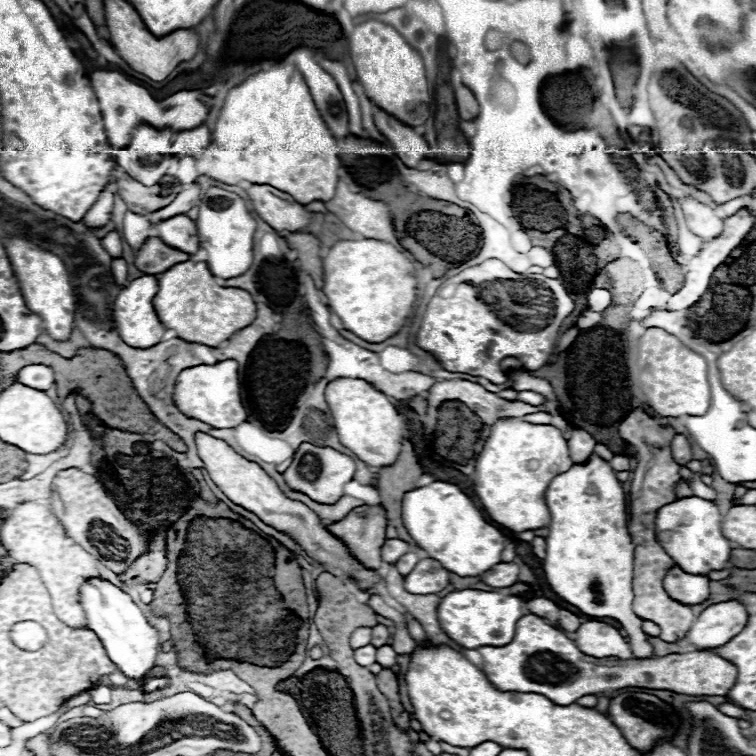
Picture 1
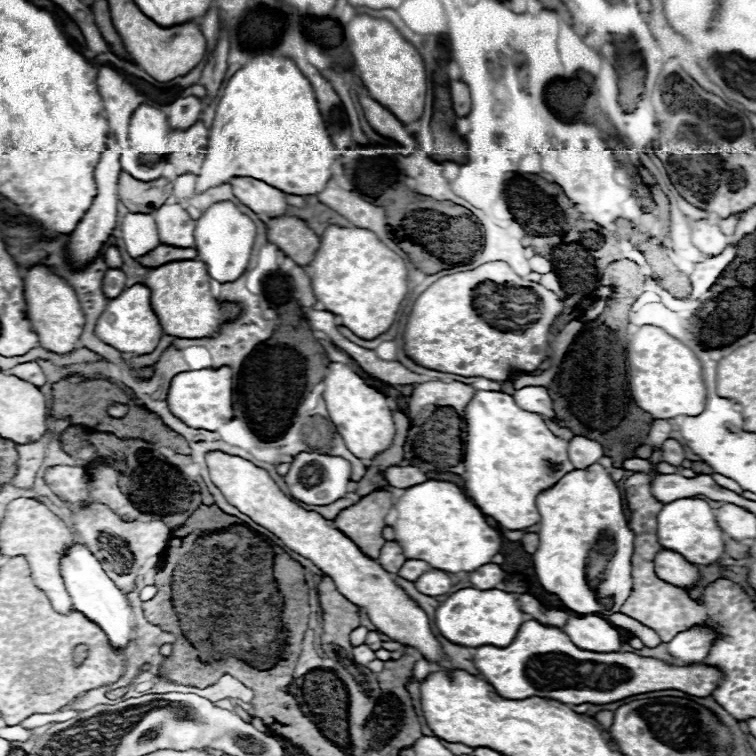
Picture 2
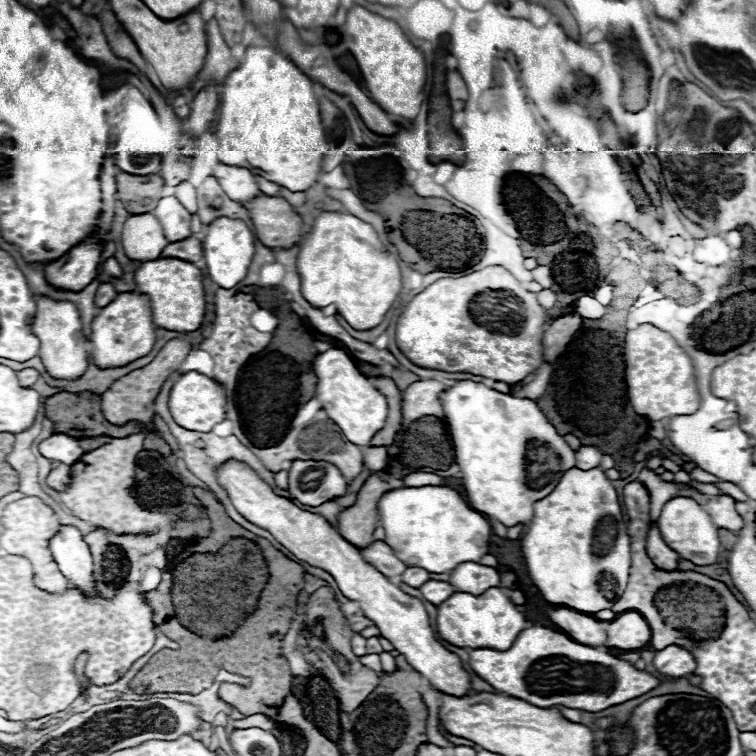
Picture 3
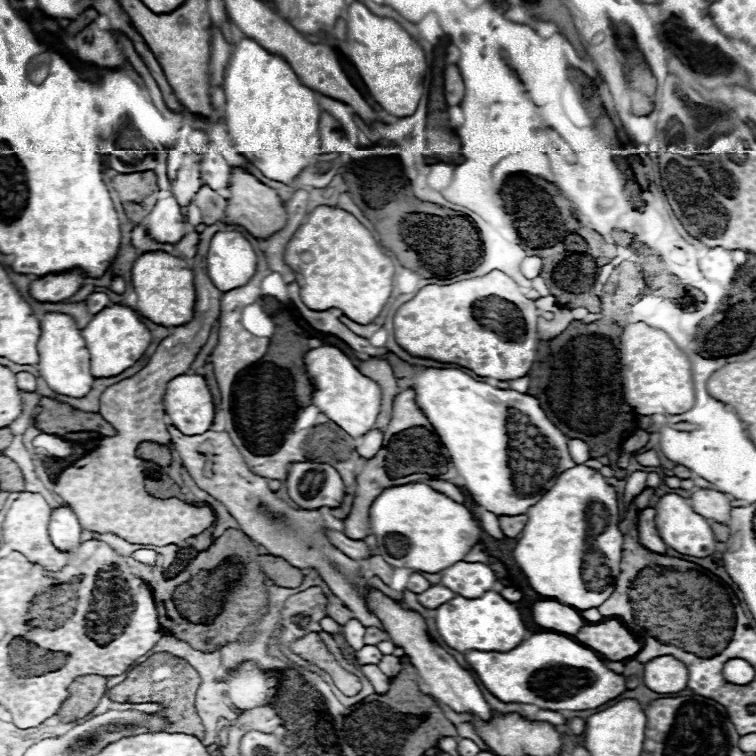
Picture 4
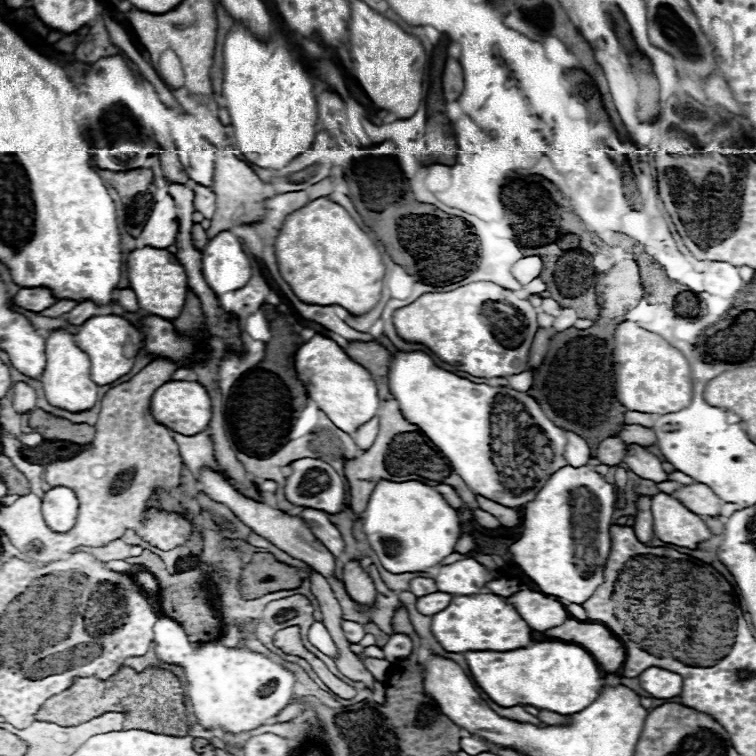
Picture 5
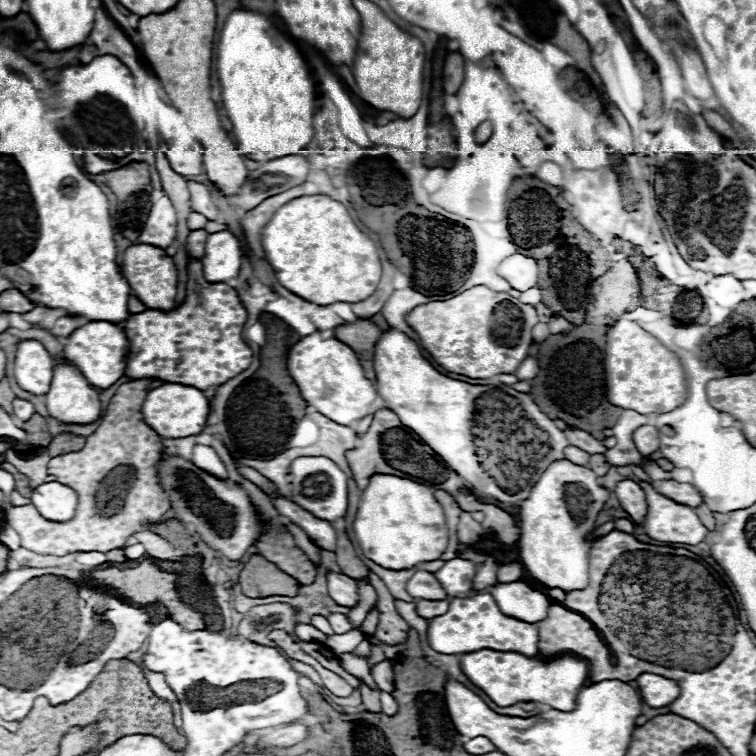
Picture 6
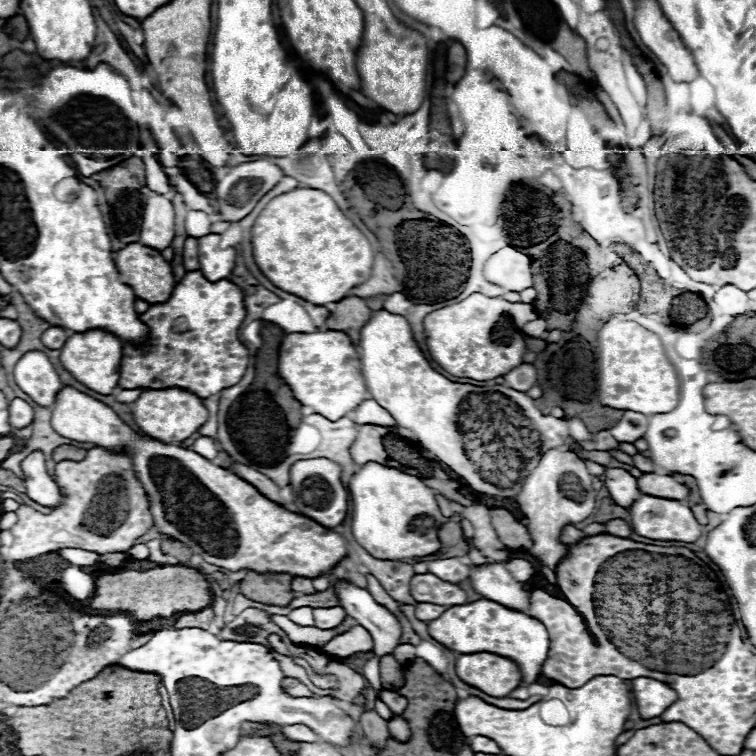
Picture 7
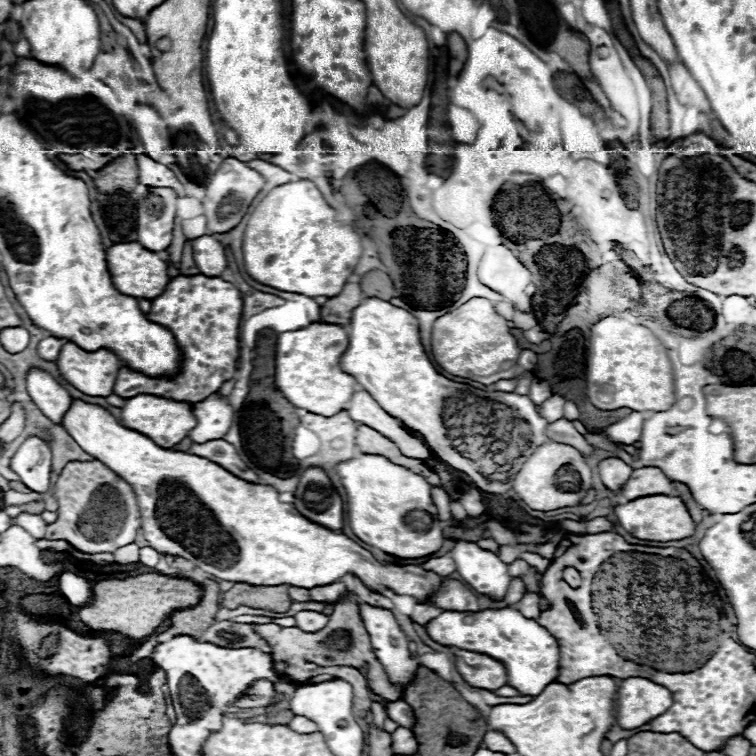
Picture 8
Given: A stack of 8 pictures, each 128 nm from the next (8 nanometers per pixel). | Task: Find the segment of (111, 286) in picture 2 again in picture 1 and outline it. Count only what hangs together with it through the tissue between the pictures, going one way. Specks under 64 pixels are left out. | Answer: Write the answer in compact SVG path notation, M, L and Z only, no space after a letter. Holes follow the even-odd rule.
M114 258L112 260L112 274L116 276L118 282L124 282L128 276L128 268L126 268L126 260L124 258Z

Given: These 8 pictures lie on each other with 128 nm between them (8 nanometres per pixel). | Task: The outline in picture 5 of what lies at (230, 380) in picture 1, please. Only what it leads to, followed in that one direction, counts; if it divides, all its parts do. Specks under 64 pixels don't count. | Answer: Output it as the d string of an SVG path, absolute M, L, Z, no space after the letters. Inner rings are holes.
M172 380L162 384L154 394L150 402L152 416L168 426L174 432L180 432L184 436L194 436L208 428L208 422L212 418L212 404L206 388L200 382L188 382L188 380Z

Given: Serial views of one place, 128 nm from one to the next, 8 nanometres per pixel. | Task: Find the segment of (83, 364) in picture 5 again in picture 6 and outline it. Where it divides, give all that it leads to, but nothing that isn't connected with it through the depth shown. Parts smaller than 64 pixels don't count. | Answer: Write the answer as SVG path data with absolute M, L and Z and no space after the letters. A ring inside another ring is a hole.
M64 358L52 374L50 390L44 394L50 416L74 424L94 422L102 410L98 390L88 384L76 364Z

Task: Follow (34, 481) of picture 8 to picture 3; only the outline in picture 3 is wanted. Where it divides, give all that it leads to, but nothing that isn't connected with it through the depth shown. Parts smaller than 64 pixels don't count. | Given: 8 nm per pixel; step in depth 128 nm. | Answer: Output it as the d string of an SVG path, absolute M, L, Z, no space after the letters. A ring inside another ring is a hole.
M62 526L60 532L52 538L50 550L58 564L58 570L62 572L70 588L78 588L86 598L98 594L92 554L80 530L72 526Z

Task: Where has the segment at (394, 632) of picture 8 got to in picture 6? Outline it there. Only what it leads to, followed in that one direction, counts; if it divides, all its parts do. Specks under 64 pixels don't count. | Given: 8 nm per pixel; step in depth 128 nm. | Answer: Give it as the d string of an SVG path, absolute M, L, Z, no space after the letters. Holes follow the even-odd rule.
M328 572L326 576L328 576L328 594L336 604L354 606L358 602L356 582L352 578L336 572Z

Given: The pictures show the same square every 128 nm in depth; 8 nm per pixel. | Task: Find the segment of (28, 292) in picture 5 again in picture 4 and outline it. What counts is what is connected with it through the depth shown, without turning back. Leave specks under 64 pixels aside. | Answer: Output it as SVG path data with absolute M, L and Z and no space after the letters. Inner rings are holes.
M60 272L60 276L42 276L30 284L30 294L40 302L60 302L74 296L84 286L84 272Z

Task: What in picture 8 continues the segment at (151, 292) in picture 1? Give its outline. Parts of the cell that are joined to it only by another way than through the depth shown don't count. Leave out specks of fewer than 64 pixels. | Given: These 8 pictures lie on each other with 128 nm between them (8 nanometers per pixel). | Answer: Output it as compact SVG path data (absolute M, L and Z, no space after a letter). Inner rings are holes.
M72 342L62 346L56 364L60 374L88 396L110 396L120 370L120 360L106 348L100 348L100 352L84 352L84 348Z

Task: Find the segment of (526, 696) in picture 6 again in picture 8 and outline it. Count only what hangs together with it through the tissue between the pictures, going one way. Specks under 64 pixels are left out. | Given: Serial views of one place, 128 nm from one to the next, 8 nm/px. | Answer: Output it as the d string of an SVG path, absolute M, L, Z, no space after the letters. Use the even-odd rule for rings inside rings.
M458 650L456 668L470 686L484 688L490 692L506 686L508 682L506 666L500 660L494 660L492 656L486 656L486 654Z

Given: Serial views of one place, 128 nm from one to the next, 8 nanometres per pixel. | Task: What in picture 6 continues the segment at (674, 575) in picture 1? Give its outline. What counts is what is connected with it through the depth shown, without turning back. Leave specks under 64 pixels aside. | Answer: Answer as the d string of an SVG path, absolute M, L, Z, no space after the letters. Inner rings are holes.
M622 480L622 482L618 482L618 486L616 486L614 492L616 492L622 508L630 514L630 518L636 524L642 524L644 516L646 516L646 510L648 510L642 486L636 484L636 482L632 482L632 480Z

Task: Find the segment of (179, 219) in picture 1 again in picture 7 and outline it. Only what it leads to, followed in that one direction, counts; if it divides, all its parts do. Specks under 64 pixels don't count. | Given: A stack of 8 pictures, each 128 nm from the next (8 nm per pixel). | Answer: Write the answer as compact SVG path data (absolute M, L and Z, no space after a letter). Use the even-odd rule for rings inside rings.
M154 194L146 202L146 210L142 216L142 232L140 244L150 246L154 250L164 250L170 246L174 238L174 208L166 196Z

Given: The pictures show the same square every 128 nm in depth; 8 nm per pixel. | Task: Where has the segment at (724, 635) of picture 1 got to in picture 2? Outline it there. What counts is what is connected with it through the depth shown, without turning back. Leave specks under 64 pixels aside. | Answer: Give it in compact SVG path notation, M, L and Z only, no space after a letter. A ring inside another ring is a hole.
M696 626L696 628L680 632L674 640L670 640L668 652L676 660L682 660L684 664L702 662L708 656L710 646L714 644L714 638L716 638L714 630L706 626Z

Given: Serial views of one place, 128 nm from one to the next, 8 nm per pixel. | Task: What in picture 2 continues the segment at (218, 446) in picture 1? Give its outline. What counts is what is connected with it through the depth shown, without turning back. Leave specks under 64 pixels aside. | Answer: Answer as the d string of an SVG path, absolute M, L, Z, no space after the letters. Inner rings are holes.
M208 452L206 464L210 470L212 482L220 488L224 498L236 506L240 512L250 516L256 524L264 526L272 534L276 534L288 548L312 560L326 576L334 580L334 586L340 594L344 594L352 604L366 610L372 624L392 640L400 640L406 646L416 648L428 660L438 658L438 664L450 668L450 662L440 650L438 640L432 634L428 616L422 608L418 608L406 592L394 582L394 576L386 572L376 560L364 556L360 548L346 538L340 530L334 528L332 520L324 520L318 512L304 510L296 502L292 502L268 476L266 470L254 466L252 462L232 456L226 452Z

